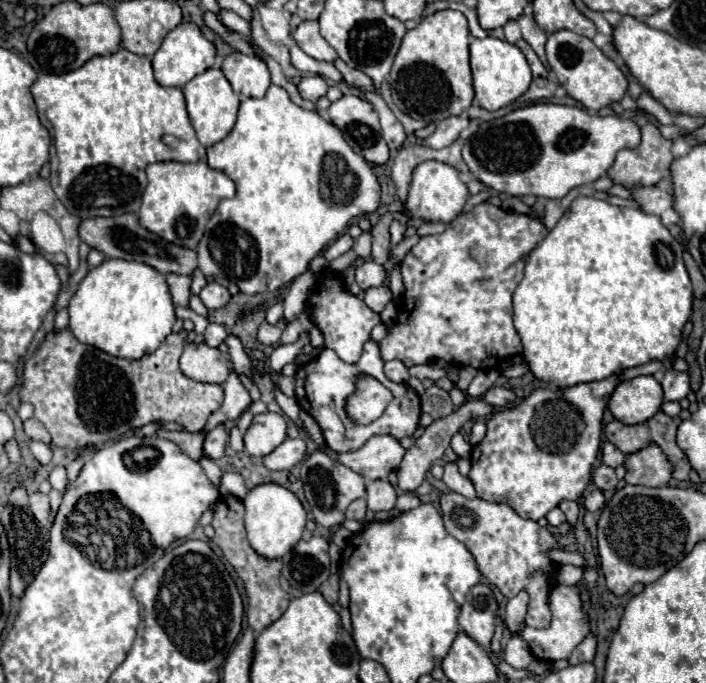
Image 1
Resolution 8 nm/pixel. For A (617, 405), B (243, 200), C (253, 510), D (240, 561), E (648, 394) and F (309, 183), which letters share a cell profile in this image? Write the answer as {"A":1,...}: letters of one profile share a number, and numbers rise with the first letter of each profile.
{"A":1,"B":2,"C":3,"D":4,"E":1,"F":2}

